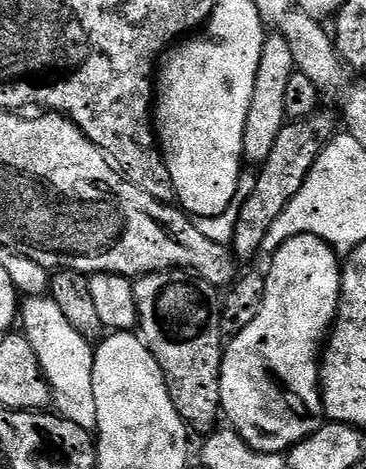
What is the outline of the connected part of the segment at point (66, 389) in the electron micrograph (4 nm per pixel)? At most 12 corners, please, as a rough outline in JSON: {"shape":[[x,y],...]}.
{"shape":[[48,296],[19,322],[60,417],[96,431],[94,347]]}

